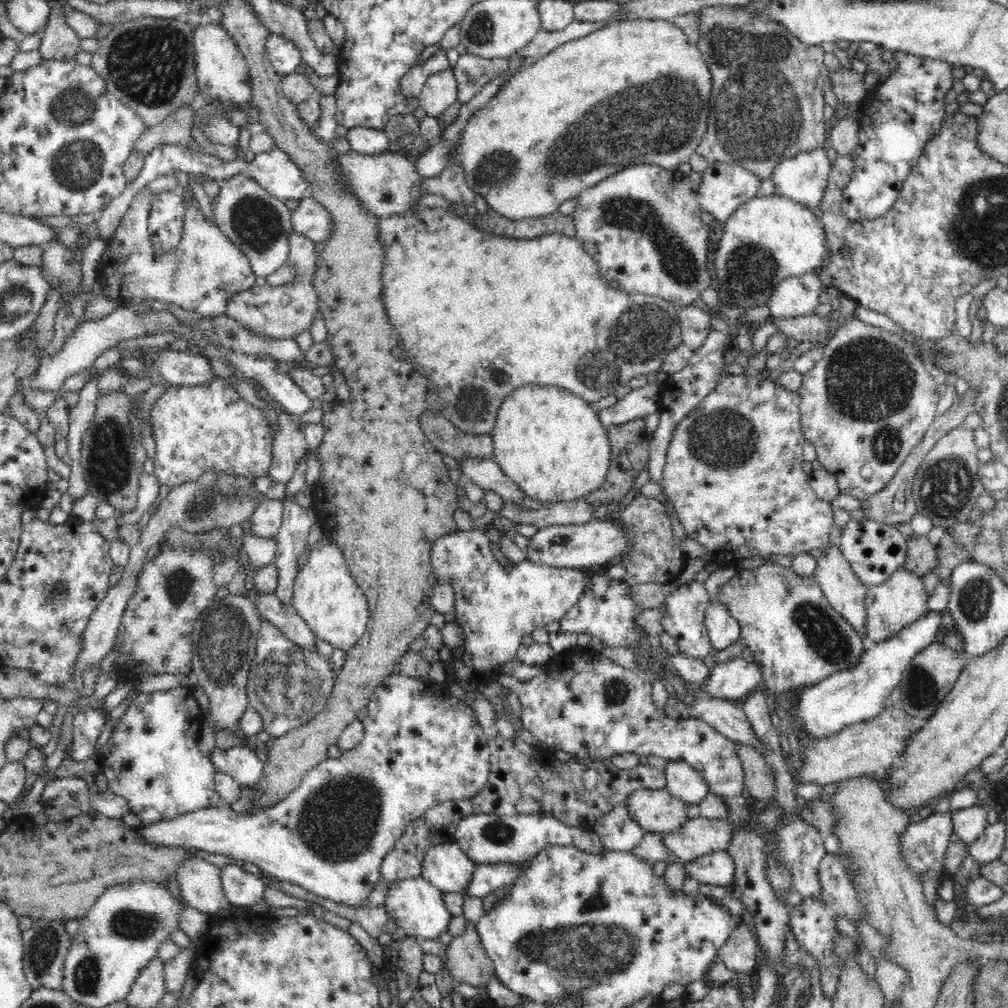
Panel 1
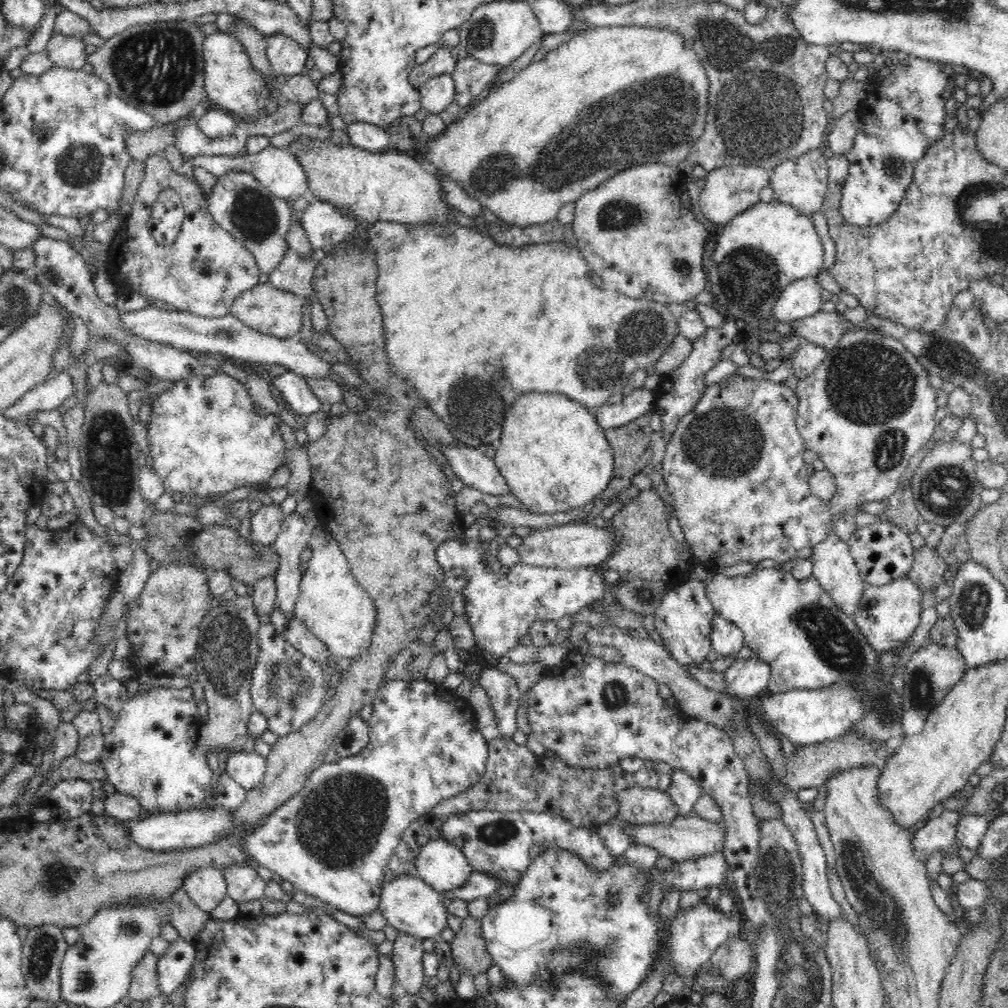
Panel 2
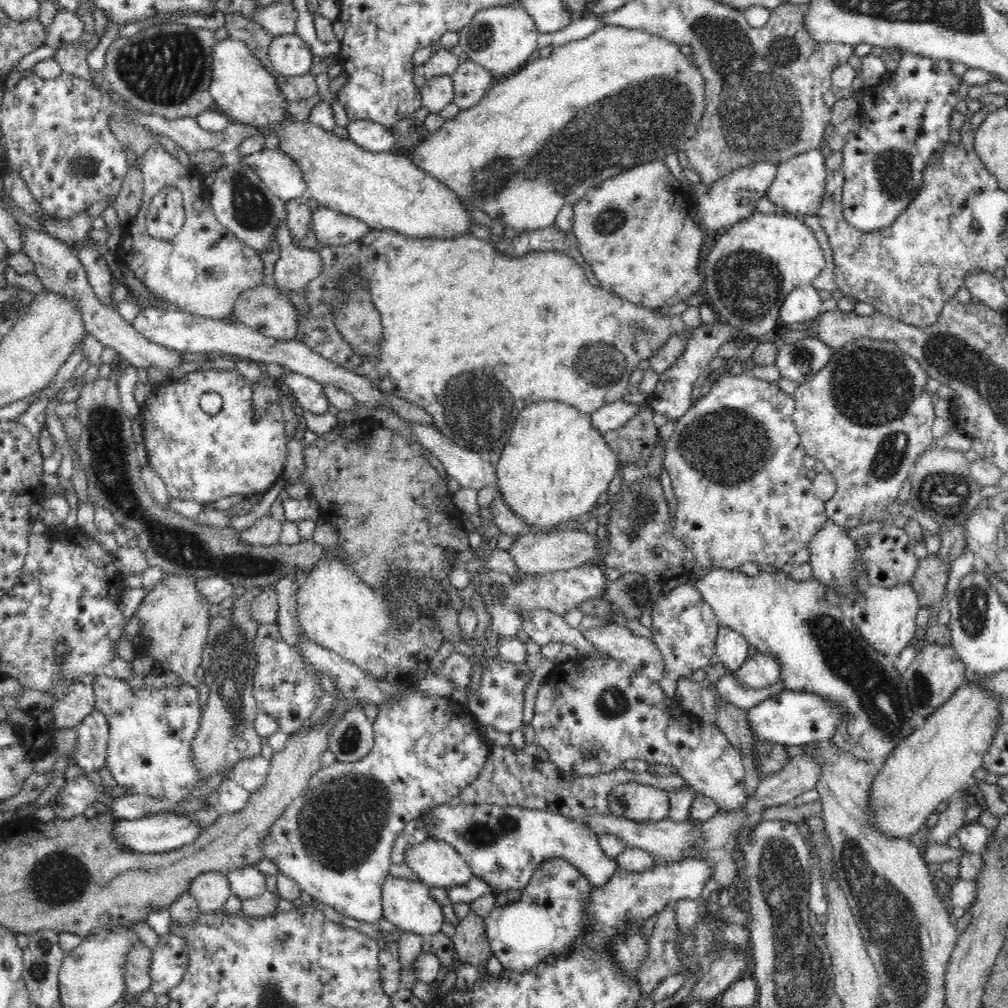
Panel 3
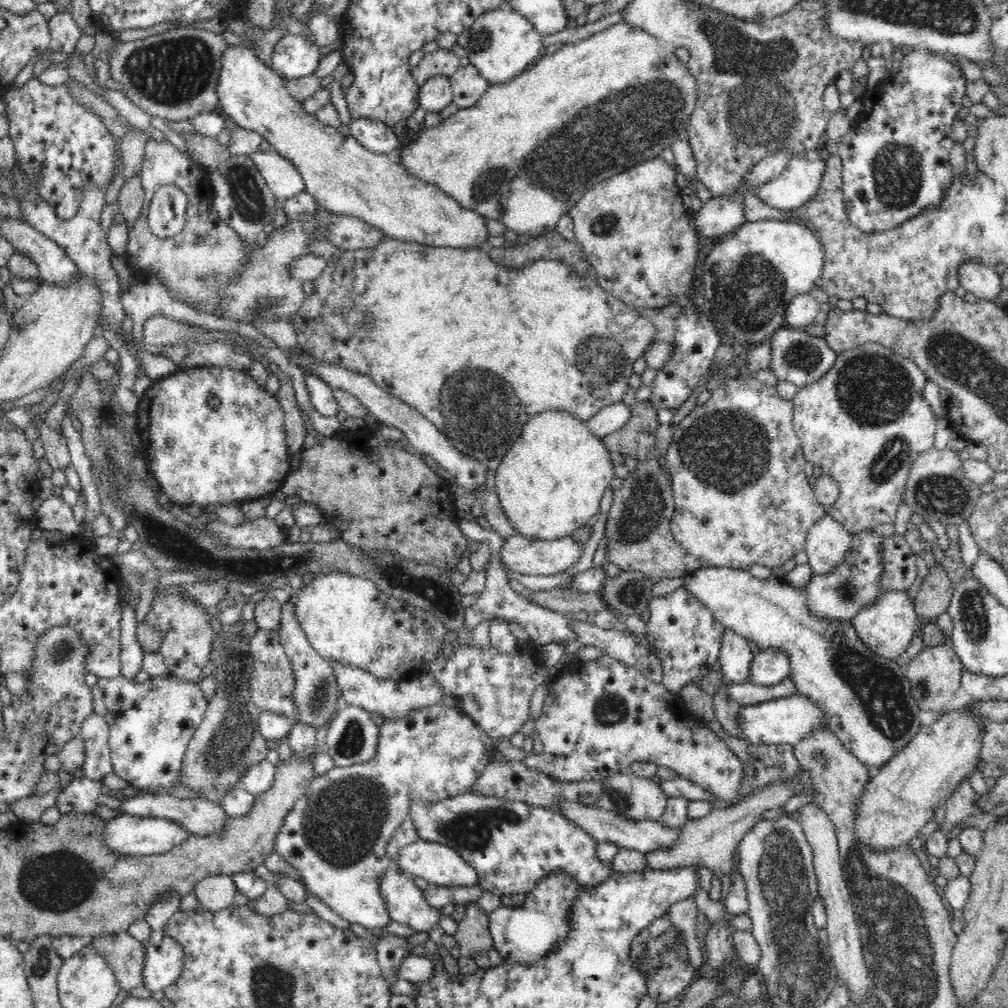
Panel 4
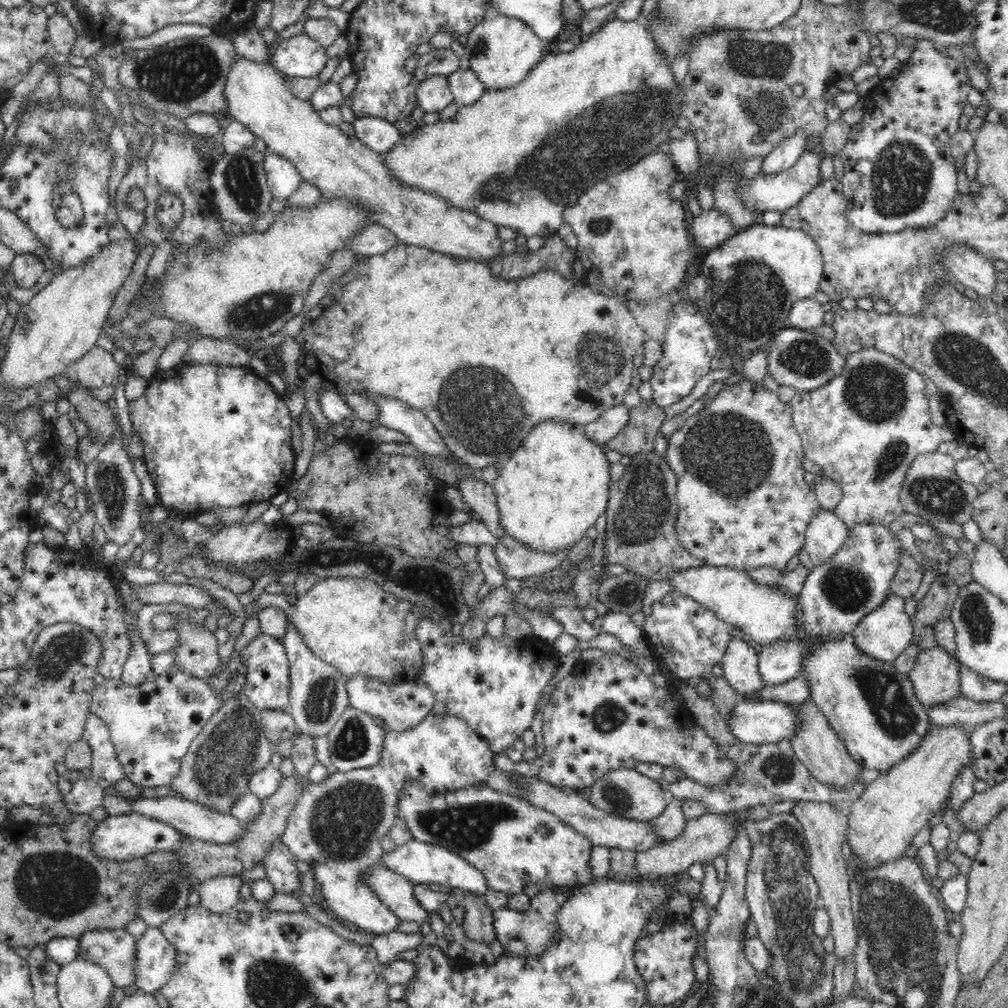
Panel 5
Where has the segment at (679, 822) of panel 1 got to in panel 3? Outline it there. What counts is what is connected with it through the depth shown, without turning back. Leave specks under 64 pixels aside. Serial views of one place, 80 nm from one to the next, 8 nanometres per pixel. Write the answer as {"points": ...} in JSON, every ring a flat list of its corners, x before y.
{"points":[[625,782,609,796,610,812,635,822,659,822,670,814,669,795,642,782]]}

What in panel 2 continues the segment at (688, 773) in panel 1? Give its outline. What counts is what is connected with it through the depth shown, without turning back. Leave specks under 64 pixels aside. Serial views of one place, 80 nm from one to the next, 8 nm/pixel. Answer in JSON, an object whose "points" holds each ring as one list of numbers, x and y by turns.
{"points":[[673,770,671,776,672,784,670,784,667,792,676,804,678,815,688,816,693,814,697,801,704,794,700,784,682,770]]}

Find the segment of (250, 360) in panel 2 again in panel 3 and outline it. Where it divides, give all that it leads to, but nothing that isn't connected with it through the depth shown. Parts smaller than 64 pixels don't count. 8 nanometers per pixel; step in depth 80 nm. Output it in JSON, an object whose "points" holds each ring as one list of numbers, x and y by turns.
{"points":[[144,308,140,310,131,326,138,331,144,338,166,346,178,353,222,353,222,355,232,356,246,361,253,361,265,367,268,364,278,364,285,367,290,372,302,374,313,378,322,385,331,384,338,388,344,389,350,393,358,403,366,405,374,410,377,402,382,402,390,406,385,394,380,388,369,381,367,376,360,376,350,372,343,366,336,365,334,362,325,360,318,354,315,354,306,344,296,340,280,342,275,338,262,335,252,328,245,326,243,323,228,322,228,320,210,319,192,315,187,311,180,310,158,310,157,308]]}

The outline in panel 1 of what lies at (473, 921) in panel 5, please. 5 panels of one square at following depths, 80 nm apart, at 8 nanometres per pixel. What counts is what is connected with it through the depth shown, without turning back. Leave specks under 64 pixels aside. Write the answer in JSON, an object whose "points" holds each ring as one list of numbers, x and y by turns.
{"points":[[467,922,466,932,454,937,445,950,446,965,453,978,472,986,487,985,495,973,493,960,484,950,475,923]]}

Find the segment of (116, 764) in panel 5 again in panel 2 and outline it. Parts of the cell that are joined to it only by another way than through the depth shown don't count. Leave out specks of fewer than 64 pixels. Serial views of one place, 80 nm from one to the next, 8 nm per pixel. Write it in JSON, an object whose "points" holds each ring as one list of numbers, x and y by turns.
{"points":[[80,711,73,723,78,731,78,746,75,757,84,763,94,763,100,760,105,749,105,735,102,724,95,711]]}

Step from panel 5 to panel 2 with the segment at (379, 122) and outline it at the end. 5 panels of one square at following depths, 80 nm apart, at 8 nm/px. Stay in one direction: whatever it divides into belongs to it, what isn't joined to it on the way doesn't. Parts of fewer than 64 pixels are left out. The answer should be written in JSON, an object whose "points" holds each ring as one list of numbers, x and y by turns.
{"points":[[367,122,347,125,346,133,352,146,372,153,388,151,388,145,391,144,387,129]]}

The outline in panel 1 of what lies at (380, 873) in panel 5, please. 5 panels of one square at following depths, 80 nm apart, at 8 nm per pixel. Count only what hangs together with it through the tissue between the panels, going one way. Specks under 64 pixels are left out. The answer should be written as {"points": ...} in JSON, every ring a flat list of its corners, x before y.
{"points":[[424,877,410,878,402,882,396,882,388,888,386,896,386,905,388,916,395,918,399,931,406,936,413,936,418,940,432,940,439,938,440,934,449,932,449,924,452,913,444,903,442,891,436,886,432,886,430,881]]}

